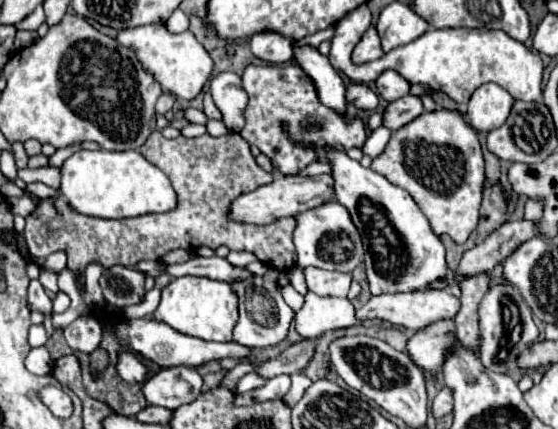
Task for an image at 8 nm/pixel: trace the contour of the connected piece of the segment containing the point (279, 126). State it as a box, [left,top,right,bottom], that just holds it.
[241,63,367,175]

